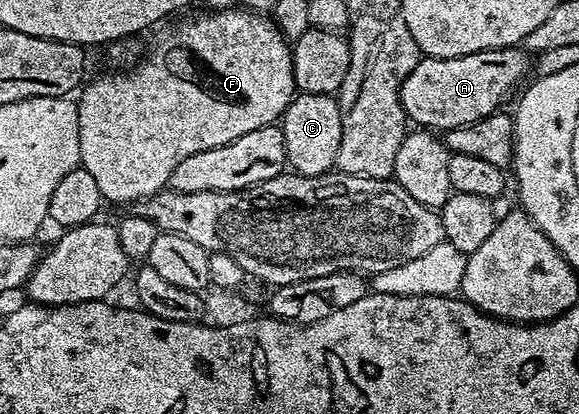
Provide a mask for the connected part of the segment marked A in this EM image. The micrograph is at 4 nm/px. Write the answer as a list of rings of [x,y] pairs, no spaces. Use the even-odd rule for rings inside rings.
[[[517,46],[476,52],[459,58],[426,56],[417,63],[415,70],[411,70],[411,74],[407,74],[401,87],[401,105],[406,117],[425,130],[448,130],[479,122],[479,118],[489,116],[504,105],[501,103],[505,100],[505,94],[530,66],[530,57]]]

